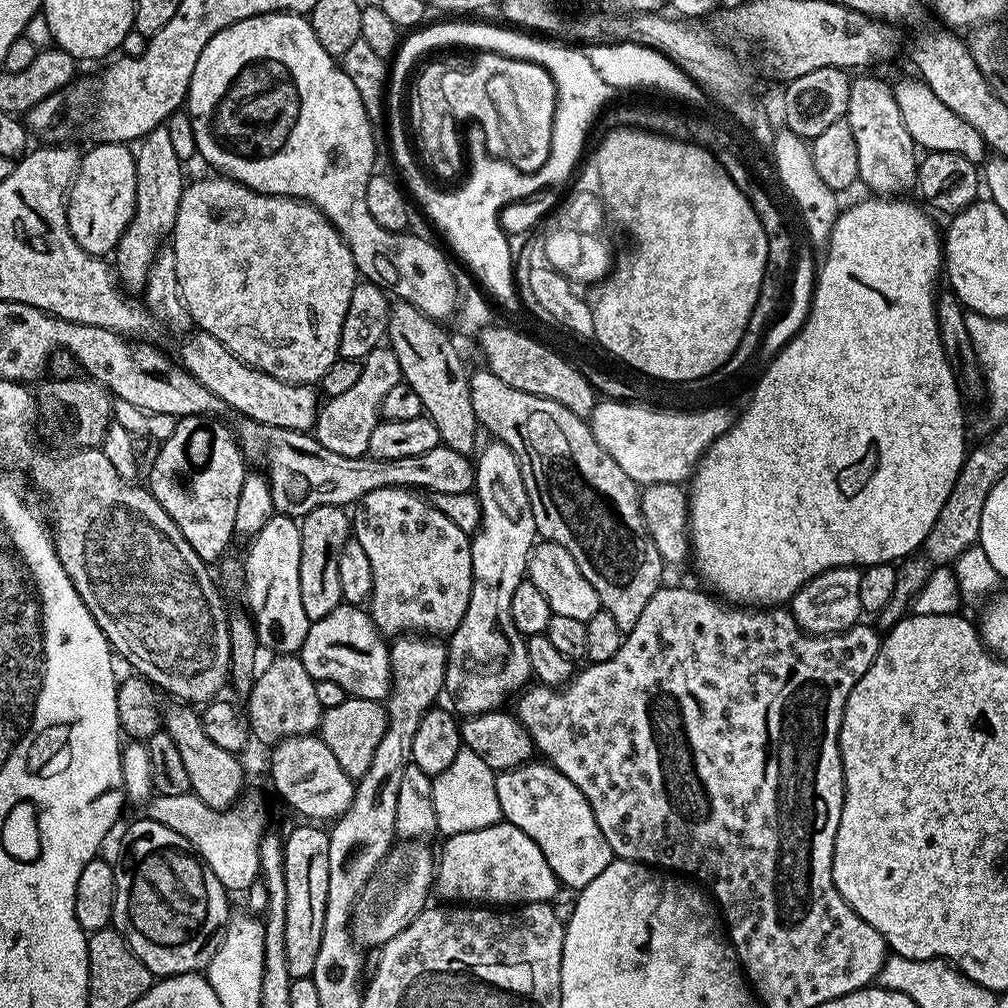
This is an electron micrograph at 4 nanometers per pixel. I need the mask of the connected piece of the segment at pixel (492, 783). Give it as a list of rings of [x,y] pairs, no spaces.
[[[461,747],[458,758],[442,770],[432,781],[436,828],[444,831],[445,837],[466,834],[470,830],[482,830],[491,824],[501,823],[500,803],[496,789],[497,773],[492,771],[474,750]]]

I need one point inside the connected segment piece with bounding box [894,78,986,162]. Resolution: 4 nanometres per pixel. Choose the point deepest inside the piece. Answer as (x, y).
(934, 127)

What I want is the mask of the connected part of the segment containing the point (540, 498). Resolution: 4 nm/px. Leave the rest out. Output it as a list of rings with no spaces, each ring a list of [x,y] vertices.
[[[487,370],[473,371],[468,385],[479,427],[493,432],[491,435],[510,446],[518,458],[526,490],[530,494],[537,533],[544,540],[564,547],[578,562],[578,570],[586,574],[586,582],[594,586],[601,609],[608,612],[626,634],[634,630],[638,618],[642,618],[642,610],[646,610],[646,602],[650,602],[650,598],[654,598],[656,591],[662,587],[663,580],[660,579],[666,571],[640,509],[641,489],[626,474],[626,470],[622,470],[622,466],[618,466],[618,462],[614,462],[614,458],[598,446],[591,423],[585,417],[574,414],[574,410],[566,410],[566,406],[558,406],[558,402],[550,402],[550,398],[538,398],[538,394],[514,390],[514,386],[506,386],[502,378]]]

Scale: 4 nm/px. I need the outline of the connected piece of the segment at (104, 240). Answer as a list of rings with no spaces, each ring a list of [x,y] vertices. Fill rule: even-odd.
[[[93,143],[91,147],[88,153],[85,151],[81,155],[80,171],[76,173],[72,189],[68,191],[68,225],[74,242],[78,242],[82,250],[91,256],[104,258],[115,253],[116,244],[136,213],[136,154],[127,144]]]

